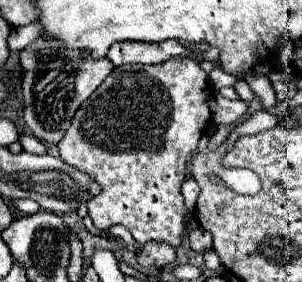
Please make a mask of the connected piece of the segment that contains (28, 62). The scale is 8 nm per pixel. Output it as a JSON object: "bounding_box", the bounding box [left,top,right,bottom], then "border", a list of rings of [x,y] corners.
{"bounding_box":[20,36,114,144],"border":[[[42,36],[30,42],[20,52],[20,62],[26,72],[22,78],[24,122],[34,136],[46,144],[58,144],[58,140],[62,140],[74,112],[114,68],[106,56],[96,60],[90,52],[68,48],[54,36]]]}

